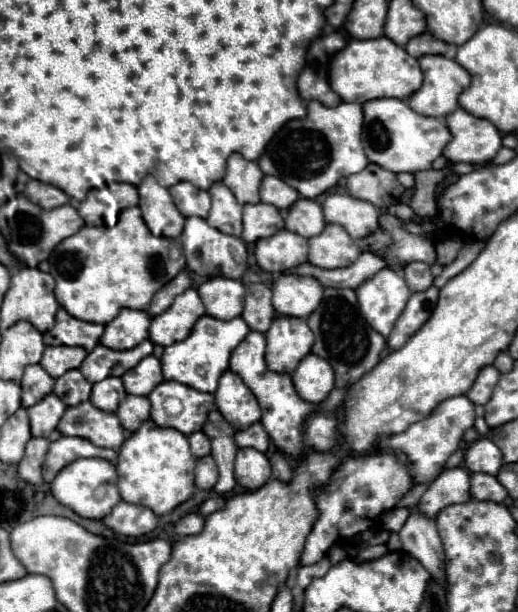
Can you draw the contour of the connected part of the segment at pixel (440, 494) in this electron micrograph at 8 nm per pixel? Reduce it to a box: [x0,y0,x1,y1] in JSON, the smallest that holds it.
[418,467,470,519]

